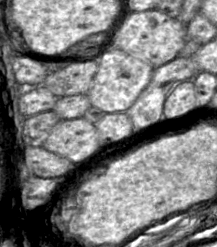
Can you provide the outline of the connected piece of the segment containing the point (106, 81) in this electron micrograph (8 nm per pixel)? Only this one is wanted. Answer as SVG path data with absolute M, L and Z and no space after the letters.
M114 48L106 52L99 59L98 71L87 92L91 106L99 108L104 113L126 112L150 83L154 69L146 61L120 49Z

